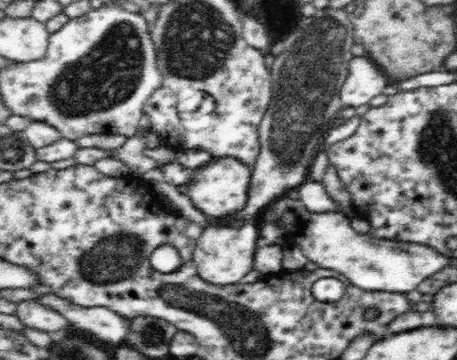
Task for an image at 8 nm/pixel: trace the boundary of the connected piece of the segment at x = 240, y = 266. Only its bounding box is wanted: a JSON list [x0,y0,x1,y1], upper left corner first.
[192,220,260,285]

